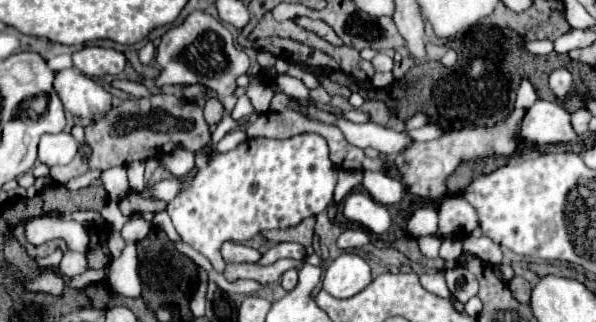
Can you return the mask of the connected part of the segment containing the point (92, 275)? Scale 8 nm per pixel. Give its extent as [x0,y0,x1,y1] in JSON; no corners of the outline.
[69,268,109,288]

